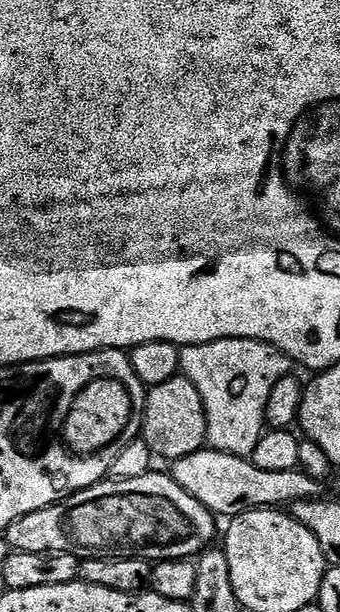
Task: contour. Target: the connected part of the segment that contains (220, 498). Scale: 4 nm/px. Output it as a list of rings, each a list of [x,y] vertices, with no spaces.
[[[205,447],[194,455],[186,455],[182,459],[171,462],[170,476],[176,480],[178,487],[182,487],[187,493],[194,495],[194,499],[198,499],[198,503],[202,503],[220,519],[241,517],[243,513],[249,513],[252,509],[290,507],[296,501],[311,501],[321,496],[321,482],[299,467],[290,471],[262,471],[249,458],[220,453],[211,447]]]

